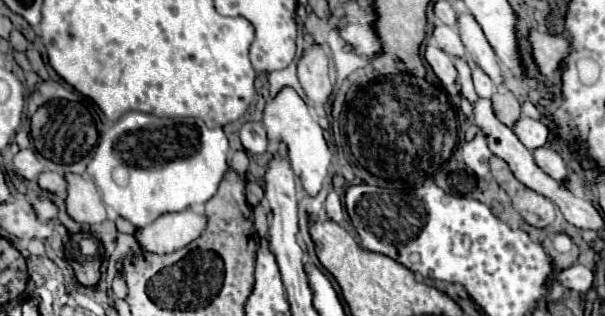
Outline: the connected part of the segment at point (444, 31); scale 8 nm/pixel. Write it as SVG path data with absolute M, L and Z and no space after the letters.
M438 23L438 25L434 25L432 37L434 37L436 45L438 45L444 53L448 53L448 55L452 55L452 57L456 57L456 55L464 57L464 55L466 55L464 45L460 43L460 35L458 35L456 27L450 27L450 25L442 25L442 23Z

